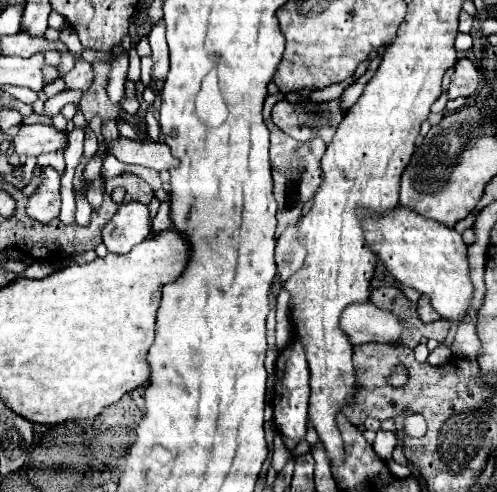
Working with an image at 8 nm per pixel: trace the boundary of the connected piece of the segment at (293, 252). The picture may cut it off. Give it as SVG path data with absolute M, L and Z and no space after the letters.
M288 226L282 230L278 244L276 244L276 264L278 264L278 274L280 274L280 284L272 286L274 296L278 296L282 284L304 264L306 250L298 242L298 226Z

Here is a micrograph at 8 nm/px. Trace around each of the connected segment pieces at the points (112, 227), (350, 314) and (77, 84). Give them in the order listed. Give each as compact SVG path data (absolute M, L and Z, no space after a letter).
M128 202L114 214L114 218L104 226L102 238L108 252L126 254L132 246L144 242L152 232L148 204Z
M364 302L364 304L350 304L342 312L340 328L348 334L352 344L364 344L364 342L392 344L400 340L404 320L390 310L378 308L372 302Z
M82 58L66 76L64 76L64 82L70 90L82 90L86 92L92 84L92 66Z

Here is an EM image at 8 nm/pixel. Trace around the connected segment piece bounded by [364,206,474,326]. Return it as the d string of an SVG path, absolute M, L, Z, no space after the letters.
M396 206L392 212L380 218L364 220L364 236L380 262L402 286L410 286L420 294L426 294L432 308L444 320L458 326L464 322L464 316L472 304L474 284L470 280L466 244L454 228L446 228L440 222Z

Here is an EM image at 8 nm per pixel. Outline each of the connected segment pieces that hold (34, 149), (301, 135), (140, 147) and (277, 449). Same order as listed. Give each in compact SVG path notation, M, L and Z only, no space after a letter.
M32 124L32 126L22 126L16 136L10 138L10 148L18 156L28 156L28 158L38 158L40 154L66 148L68 136L66 132L56 130L54 126L46 124Z
M280 100L272 108L272 122L286 132L288 136L296 138L298 142L308 142L312 138L324 138L328 144L344 118L340 112L340 100L324 102L322 106L316 104L290 104L288 100Z
M118 138L108 142L108 150L120 162L146 166L158 172L178 166L178 158L174 158L170 148L160 142L136 142L130 138Z
M276 434L276 436L274 436L274 454L272 454L272 466L276 468L276 472L280 472L290 458L292 458L292 454L284 448L282 436Z

